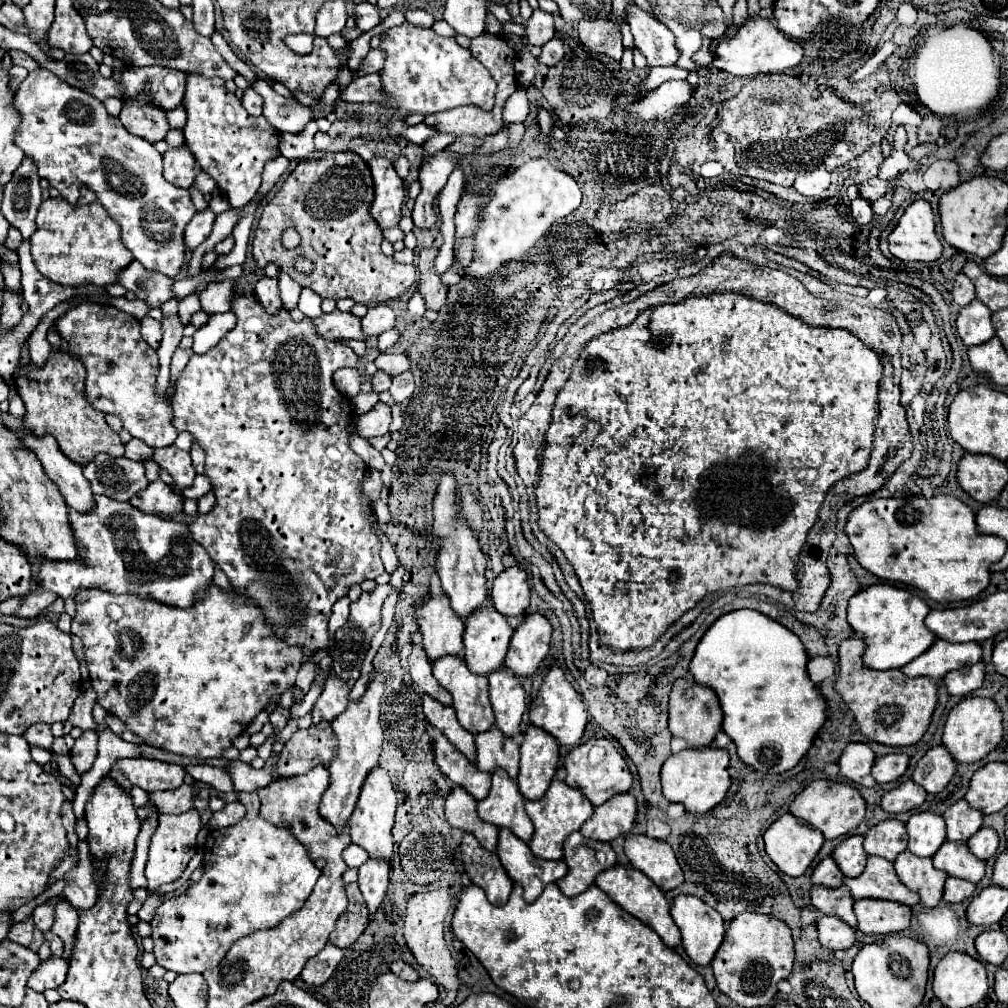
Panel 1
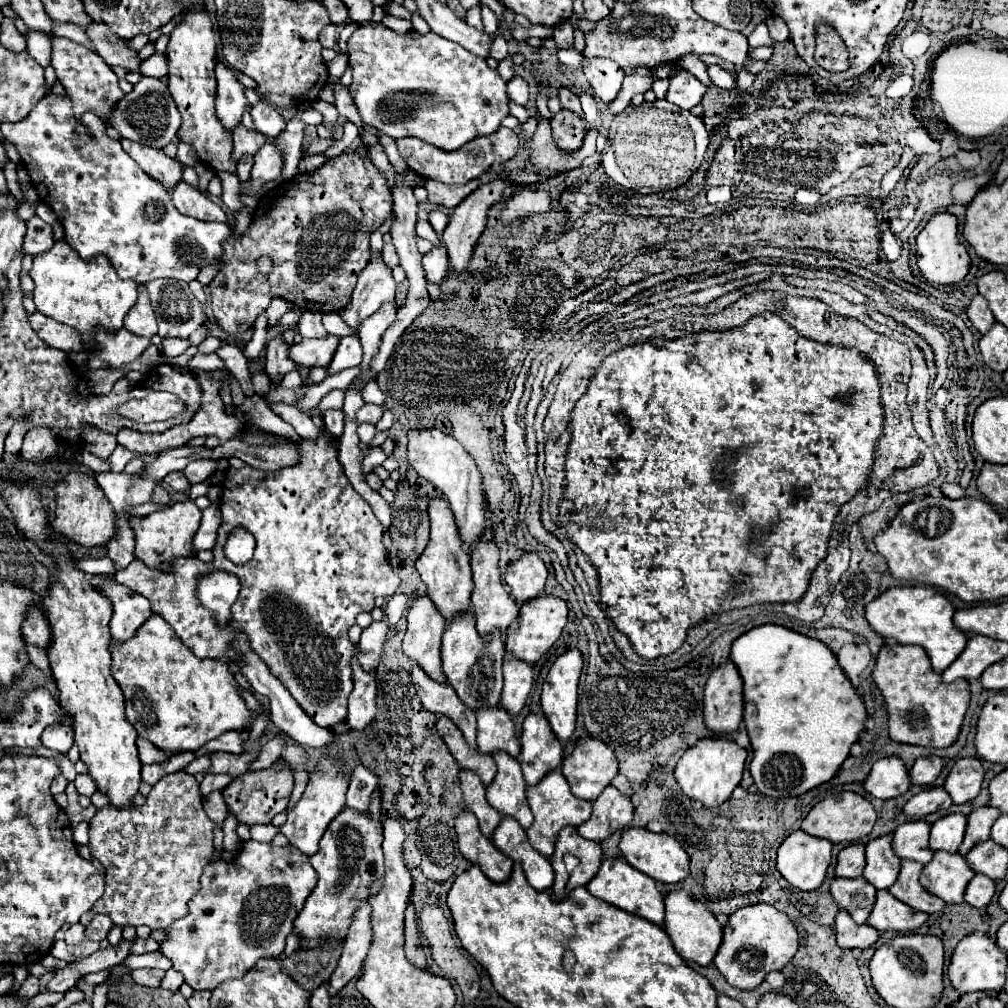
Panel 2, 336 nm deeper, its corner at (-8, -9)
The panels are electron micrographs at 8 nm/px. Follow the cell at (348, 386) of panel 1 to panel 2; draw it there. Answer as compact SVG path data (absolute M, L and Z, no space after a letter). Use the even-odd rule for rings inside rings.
M327 410L323 414L323 424L331 436L341 438L341 434L343 434L343 412L341 410Z

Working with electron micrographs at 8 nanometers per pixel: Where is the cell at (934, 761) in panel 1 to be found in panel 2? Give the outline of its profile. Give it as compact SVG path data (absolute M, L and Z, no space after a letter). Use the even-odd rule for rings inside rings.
M961 758L945 780L945 790L951 792L955 804L965 804L977 798L983 784L983 764L979 758Z

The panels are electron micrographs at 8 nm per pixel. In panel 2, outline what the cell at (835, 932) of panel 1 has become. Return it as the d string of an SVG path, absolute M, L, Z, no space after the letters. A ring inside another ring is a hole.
M839 910L835 918L835 932L837 932L837 944L843 948L869 948L877 942L879 932L871 928L869 924L855 924L851 920L851 914L847 910Z

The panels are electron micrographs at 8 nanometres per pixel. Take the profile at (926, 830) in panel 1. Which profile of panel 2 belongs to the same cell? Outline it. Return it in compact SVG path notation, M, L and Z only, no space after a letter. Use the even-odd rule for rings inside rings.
M949 814L949 816L939 818L931 826L931 848L945 850L945 852L957 852L963 842L965 826L967 826L965 814Z

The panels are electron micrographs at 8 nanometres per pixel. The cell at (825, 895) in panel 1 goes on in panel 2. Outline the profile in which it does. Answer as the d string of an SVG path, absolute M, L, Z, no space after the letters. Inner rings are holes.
M835 878L831 882L831 894L835 902L847 910L857 924L865 924L873 904L875 904L875 886L861 878Z

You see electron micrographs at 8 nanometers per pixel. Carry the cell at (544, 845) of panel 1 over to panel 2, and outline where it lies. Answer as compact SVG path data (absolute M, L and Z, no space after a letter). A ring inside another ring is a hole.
M561 770L549 772L547 776L543 776L543 780L539 784L527 786L527 800L529 800L529 806L531 806L533 816L535 816L531 828L527 830L527 836L529 836L529 842L535 846L535 850L539 854L543 854L545 858L549 858L553 854L557 834L563 826L575 826L577 828L579 824L583 824L591 816L591 802L581 800L581 798L571 794L569 784L567 784L565 776L561 774Z

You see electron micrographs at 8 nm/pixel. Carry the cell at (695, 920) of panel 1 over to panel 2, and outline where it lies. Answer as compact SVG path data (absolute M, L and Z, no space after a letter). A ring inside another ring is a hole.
M681 888L671 890L665 898L665 924L663 924L663 928L669 934L669 938L675 946L675 950L679 952L679 956L683 960L697 962L701 966L711 964L711 960L715 958L715 954L719 950L719 944L723 940L723 928L717 922L717 918L699 900L693 900Z

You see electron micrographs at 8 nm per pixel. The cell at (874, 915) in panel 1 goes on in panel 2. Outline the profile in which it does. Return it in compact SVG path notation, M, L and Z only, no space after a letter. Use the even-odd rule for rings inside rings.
M877 890L877 902L867 924L879 932L915 932L927 918L927 914L915 912L907 904L895 900L895 896L891 896L887 890Z

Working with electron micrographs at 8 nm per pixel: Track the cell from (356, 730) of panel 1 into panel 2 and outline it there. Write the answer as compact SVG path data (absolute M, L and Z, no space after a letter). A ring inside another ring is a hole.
M381 792L373 794L369 814L345 808L333 818L319 842L319 852L311 856L311 866L315 868L319 882L313 888L311 896L305 900L303 910L295 918L293 930L301 938L299 950L313 950L319 948L323 942L329 942L333 946L345 940L359 902L371 896L369 888L375 882L375 876L383 876L381 842Z

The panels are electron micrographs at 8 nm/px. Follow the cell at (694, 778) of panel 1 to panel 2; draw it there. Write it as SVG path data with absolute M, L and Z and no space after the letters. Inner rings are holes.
M703 738L693 748L687 748L685 754L679 758L675 768L675 778L681 786L681 790L693 798L703 802L703 806L713 808L723 804L731 798L731 792L735 786L739 786L743 768L745 768L747 750L737 746L733 740L727 738Z

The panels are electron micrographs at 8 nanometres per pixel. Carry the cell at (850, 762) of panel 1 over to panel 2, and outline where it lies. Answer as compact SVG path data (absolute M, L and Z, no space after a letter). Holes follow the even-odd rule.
M881 758L873 764L871 774L865 780L865 790L881 800L895 798L909 790L909 772L901 758Z

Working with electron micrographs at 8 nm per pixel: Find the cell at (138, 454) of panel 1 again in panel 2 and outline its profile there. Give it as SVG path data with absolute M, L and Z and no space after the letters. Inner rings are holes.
M171 472L171 474L167 474L167 480L163 480L163 482L167 482L175 490L189 490L191 488L191 484L183 476L183 472Z

